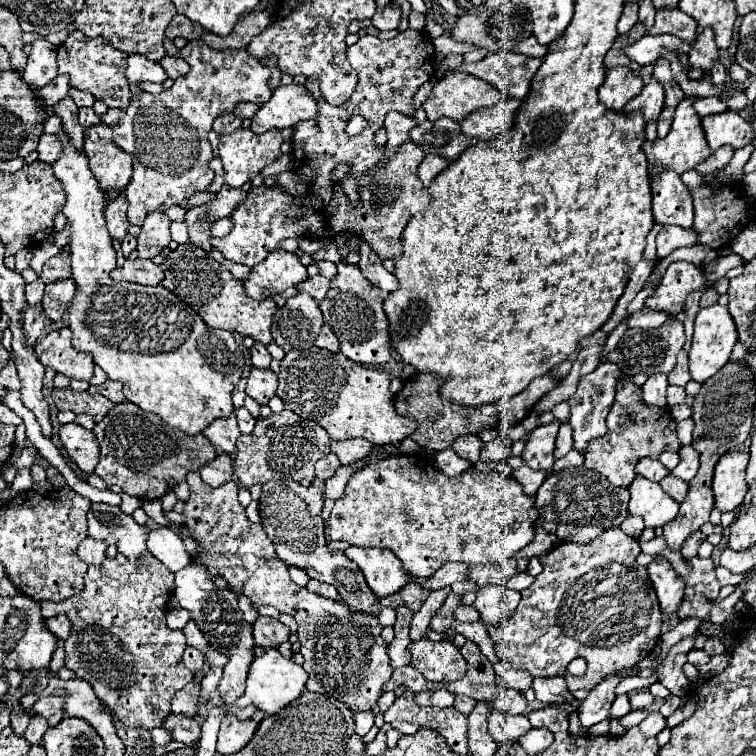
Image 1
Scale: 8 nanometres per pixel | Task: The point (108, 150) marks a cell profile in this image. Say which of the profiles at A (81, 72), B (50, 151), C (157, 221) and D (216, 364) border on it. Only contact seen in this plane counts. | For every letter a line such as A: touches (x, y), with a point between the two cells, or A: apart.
A: apart
B: apart
C: apart
D: touches (92, 172)

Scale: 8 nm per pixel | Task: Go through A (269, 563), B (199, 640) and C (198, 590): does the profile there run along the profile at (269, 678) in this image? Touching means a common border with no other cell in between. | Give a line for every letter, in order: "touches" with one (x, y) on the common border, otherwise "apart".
A: touches (307, 676)
B: apart
C: touches (245, 689)

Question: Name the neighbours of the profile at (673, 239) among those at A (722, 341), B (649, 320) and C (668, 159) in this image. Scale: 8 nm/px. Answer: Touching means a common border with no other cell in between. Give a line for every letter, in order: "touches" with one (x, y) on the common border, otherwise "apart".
A: apart
B: apart
C: apart

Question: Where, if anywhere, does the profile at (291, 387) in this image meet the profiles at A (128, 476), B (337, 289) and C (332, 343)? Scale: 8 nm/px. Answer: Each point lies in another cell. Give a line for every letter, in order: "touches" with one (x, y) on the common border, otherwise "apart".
A: apart
B: touches (357, 361)
C: touches (326, 349)

